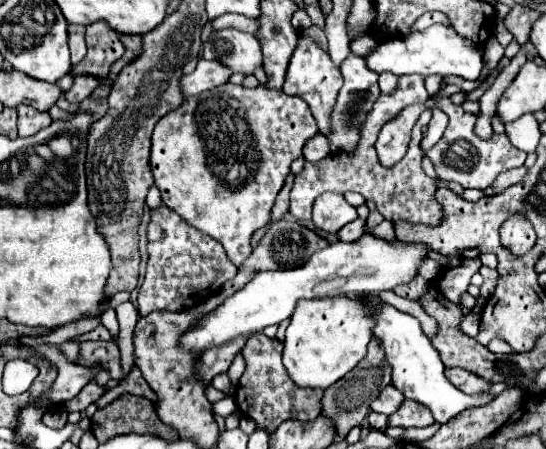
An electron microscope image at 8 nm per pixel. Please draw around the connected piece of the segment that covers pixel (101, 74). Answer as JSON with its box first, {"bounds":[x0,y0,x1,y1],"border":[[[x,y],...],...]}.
{"bounds":[71,23,125,85],"border":[[[95,23],[87,27],[87,49],[87,55],[71,69],[71,75],[91,75],[99,79],[101,85],[113,85],[113,79],[109,77],[111,65],[125,53],[125,45],[119,35],[111,31],[107,23]]]}

